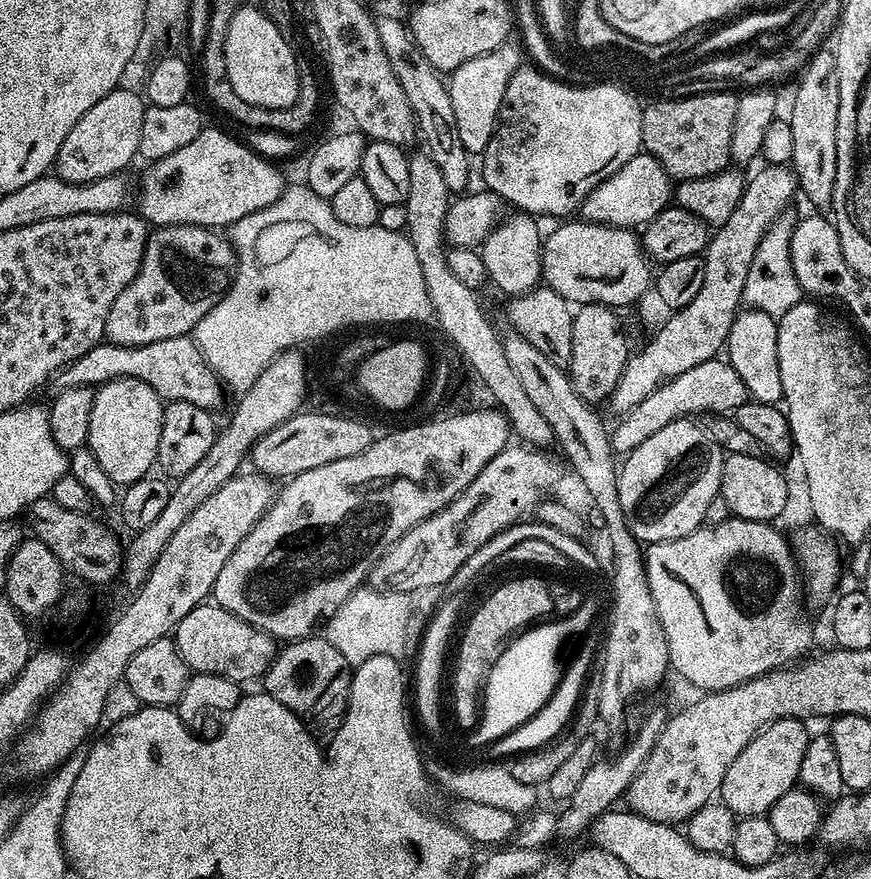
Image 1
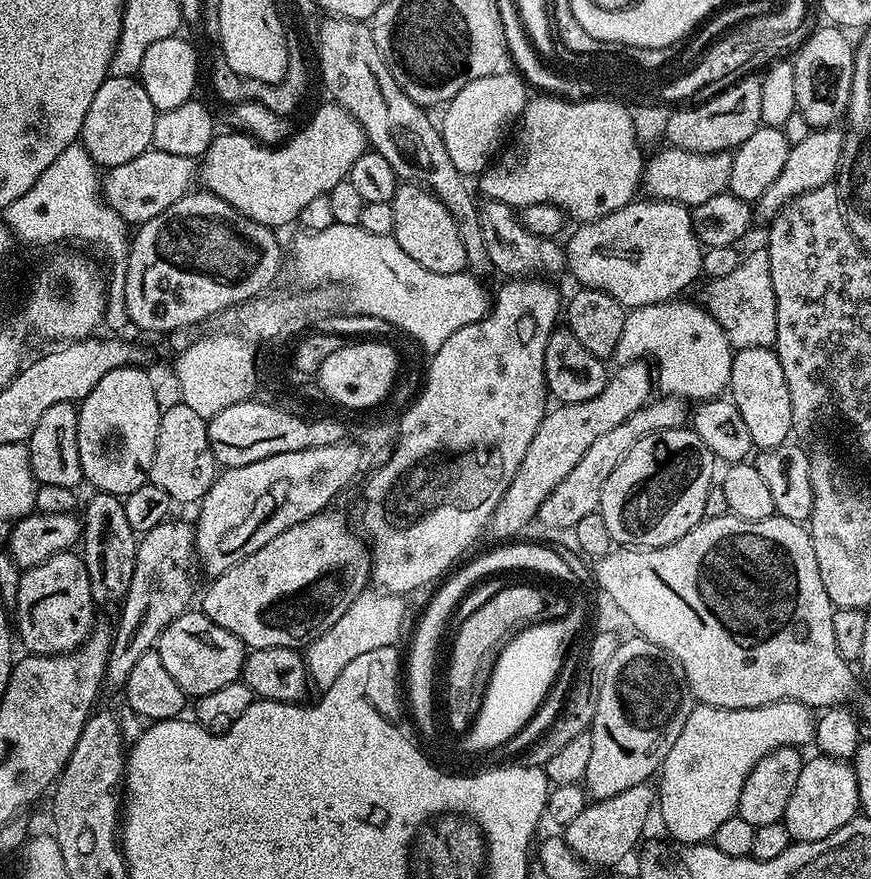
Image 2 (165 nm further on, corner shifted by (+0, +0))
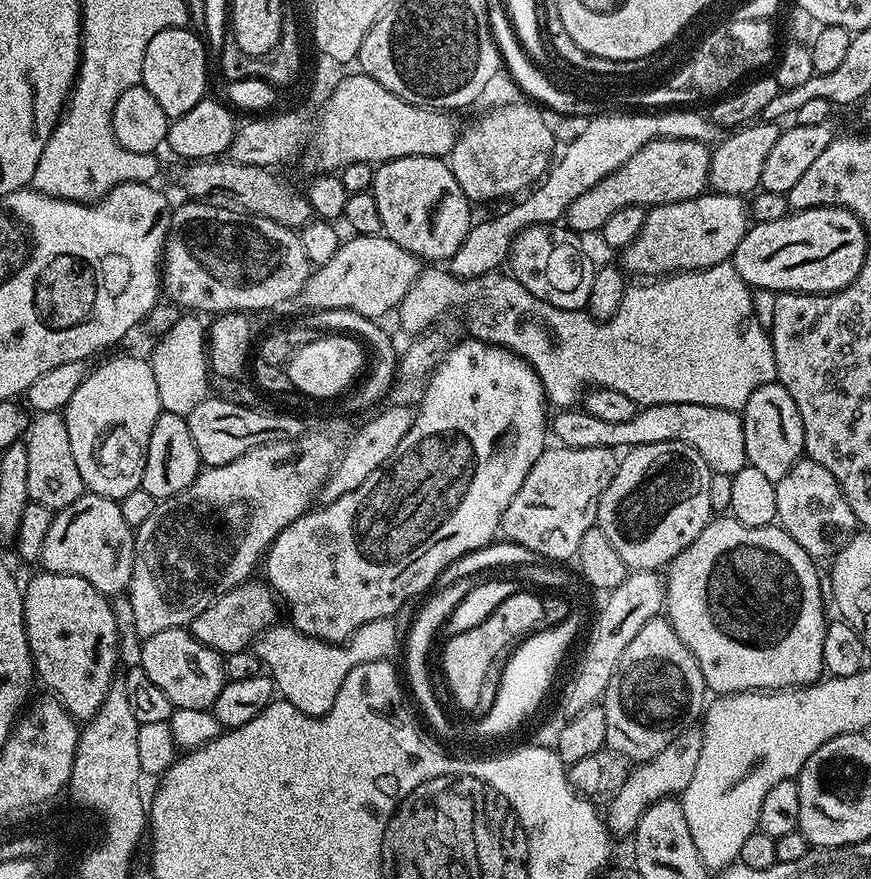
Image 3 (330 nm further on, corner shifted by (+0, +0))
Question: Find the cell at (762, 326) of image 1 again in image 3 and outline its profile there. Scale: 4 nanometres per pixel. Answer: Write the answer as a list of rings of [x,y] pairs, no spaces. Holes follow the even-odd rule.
[[[779,382],[758,386],[742,410],[742,419],[748,464],[762,470],[766,478],[781,480],[796,465],[797,460],[805,455],[800,411],[798,406],[794,406],[794,398],[790,398],[790,394]]]

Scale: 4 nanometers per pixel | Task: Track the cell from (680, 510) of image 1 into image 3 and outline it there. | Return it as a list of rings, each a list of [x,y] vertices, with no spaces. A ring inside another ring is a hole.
[[[680,440],[678,442],[650,442],[646,446],[627,449],[619,457],[614,478],[600,499],[596,511],[596,524],[605,532],[610,546],[618,552],[629,569],[651,572],[663,569],[672,563],[672,559],[702,530],[714,513],[710,506],[710,478],[712,471],[702,462],[702,454]]]

